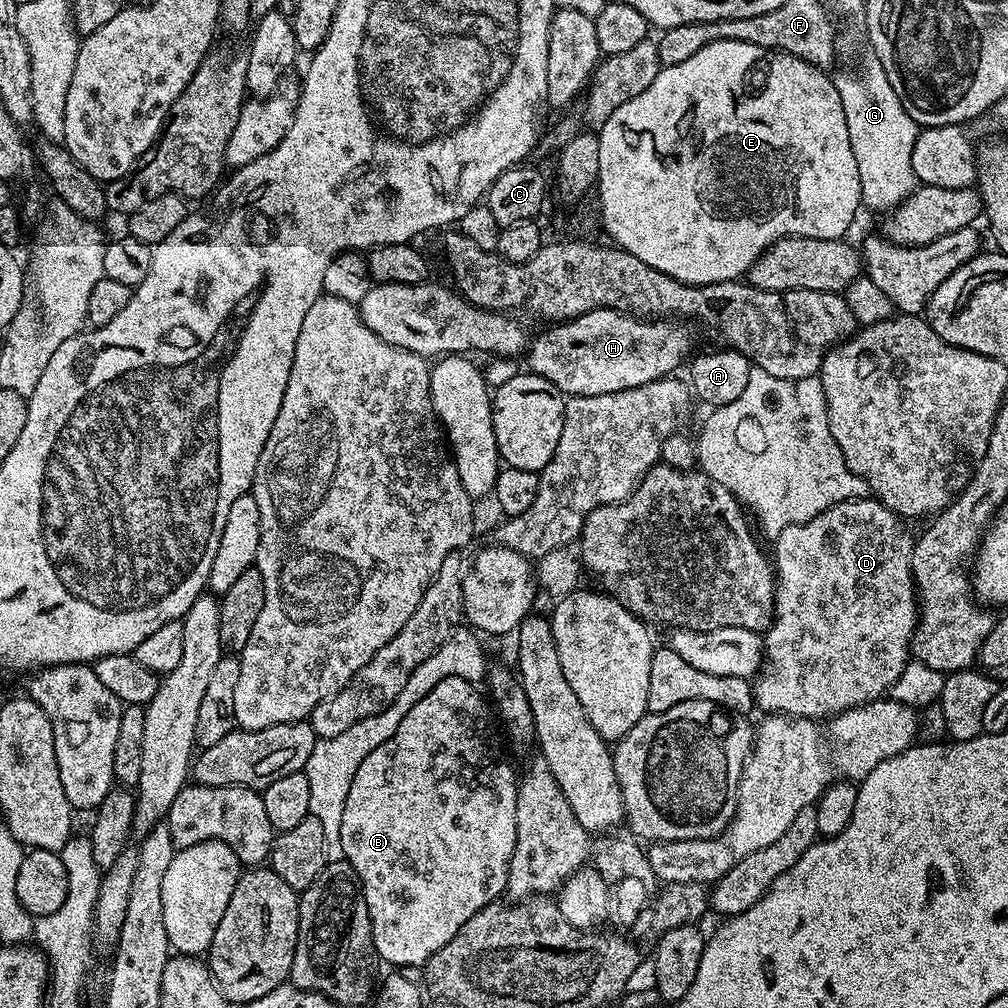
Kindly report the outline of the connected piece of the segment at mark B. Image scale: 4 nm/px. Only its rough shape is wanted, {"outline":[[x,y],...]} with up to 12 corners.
{"outline":[[442,678],[342,810],[377,957],[419,968],[508,886],[518,772]]}

